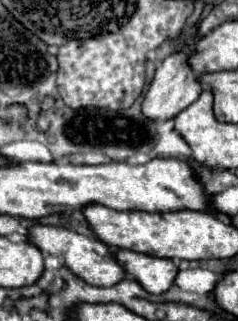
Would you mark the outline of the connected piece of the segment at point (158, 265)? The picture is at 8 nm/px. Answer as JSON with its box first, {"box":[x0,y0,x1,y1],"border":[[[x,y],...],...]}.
{"box":[116,249,178,295],"border":[[[118,249],[116,261],[130,277],[134,277],[148,293],[154,295],[168,291],[178,273],[178,265],[170,259],[160,259],[128,249]]]}

